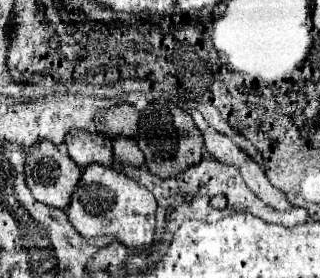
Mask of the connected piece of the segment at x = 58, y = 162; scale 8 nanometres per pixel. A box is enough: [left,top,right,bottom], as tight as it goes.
[24,140,80,208]

